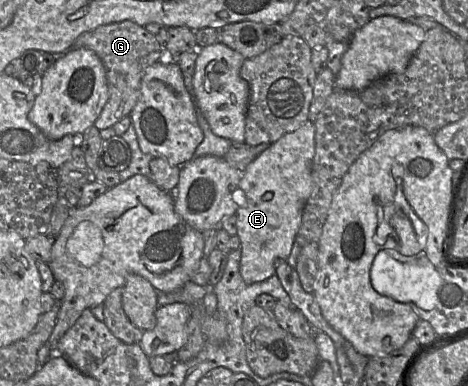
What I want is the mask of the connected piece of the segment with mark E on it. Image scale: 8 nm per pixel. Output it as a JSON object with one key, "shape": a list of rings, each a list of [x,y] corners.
{"shape":[[[306,121],[256,156],[243,172],[232,198],[238,204],[237,236],[241,245],[240,274],[248,285],[275,275],[280,262],[289,258],[300,228],[304,206],[312,192],[315,125]]]}

